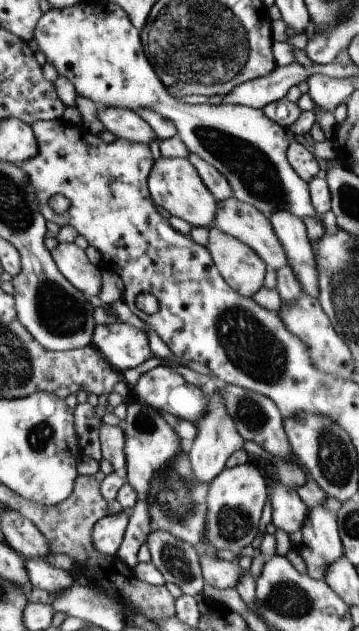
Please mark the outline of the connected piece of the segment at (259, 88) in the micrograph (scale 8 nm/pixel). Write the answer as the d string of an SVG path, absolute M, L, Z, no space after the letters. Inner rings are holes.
M298 62L286 66L274 66L274 69L263 75L237 85L232 92L214 99L214 102L248 106L262 109L262 107L286 95L286 91L304 81L308 73Z

